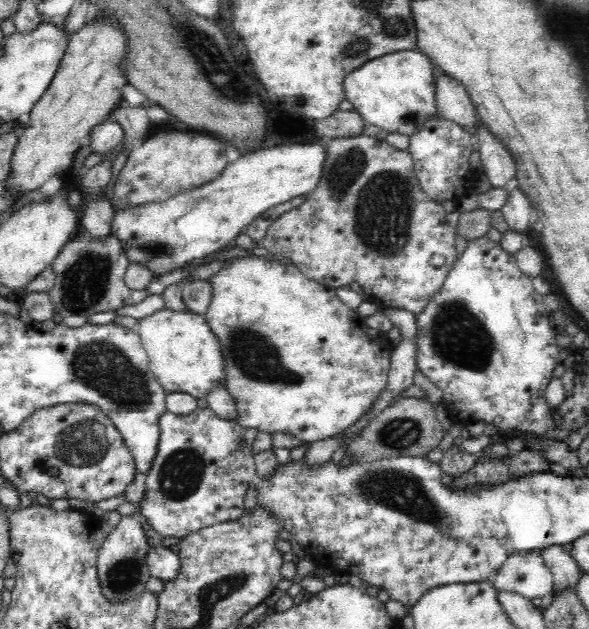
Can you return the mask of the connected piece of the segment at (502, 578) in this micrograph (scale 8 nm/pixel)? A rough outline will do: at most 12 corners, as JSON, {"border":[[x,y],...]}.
{"border":[[536,552],[514,553],[489,581],[530,600],[553,591]]}

